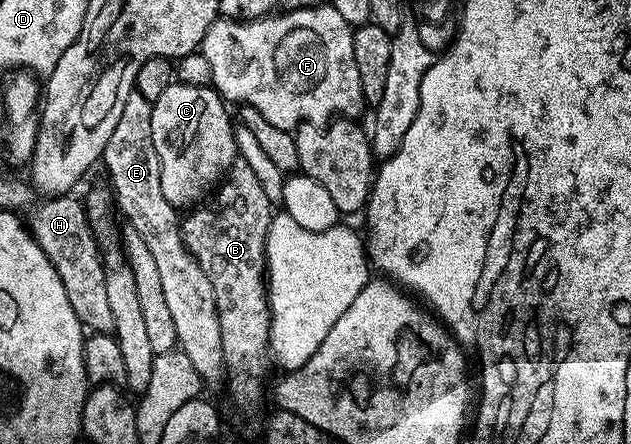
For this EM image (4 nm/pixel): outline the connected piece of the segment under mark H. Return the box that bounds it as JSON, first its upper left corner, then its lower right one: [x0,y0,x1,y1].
[28,193,114,333]

